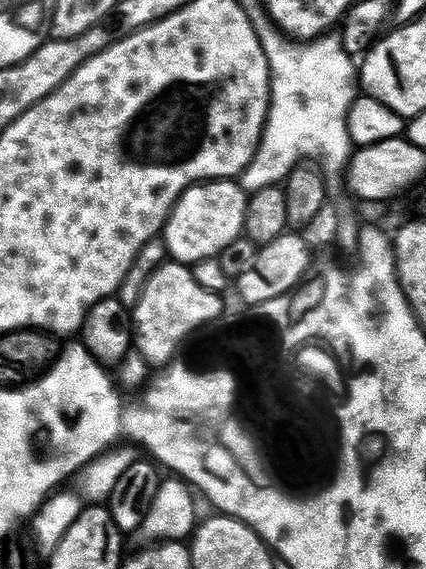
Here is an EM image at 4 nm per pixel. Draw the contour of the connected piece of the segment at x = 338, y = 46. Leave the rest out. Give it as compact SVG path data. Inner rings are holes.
M273 30L274 32L265 33L262 36L262 45L266 51L266 57L270 63L270 117L266 119L266 132L262 136L260 146L254 155L254 161L250 163L245 170L243 170L240 183L243 192L253 194L264 190L273 184L281 185L290 179L291 174L294 172L294 167L303 162L309 161L311 158L318 158L314 156L323 156L326 160L331 160L334 164L339 166L345 165L352 155L352 145L350 143L350 135L348 134L348 114L350 108L354 105L356 99L356 91L354 92L354 84L356 88L356 60L355 57L348 55L344 50L341 39L337 35L327 34L320 40L311 42L293 42L287 37L283 36L281 31Z

